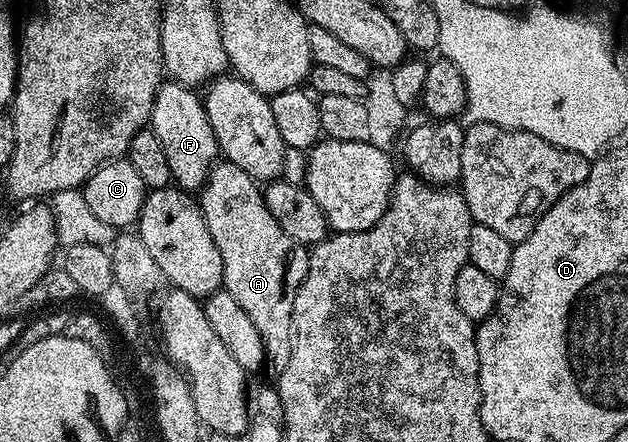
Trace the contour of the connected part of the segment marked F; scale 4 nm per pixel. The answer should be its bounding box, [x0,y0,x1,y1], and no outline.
[149,80,219,190]

